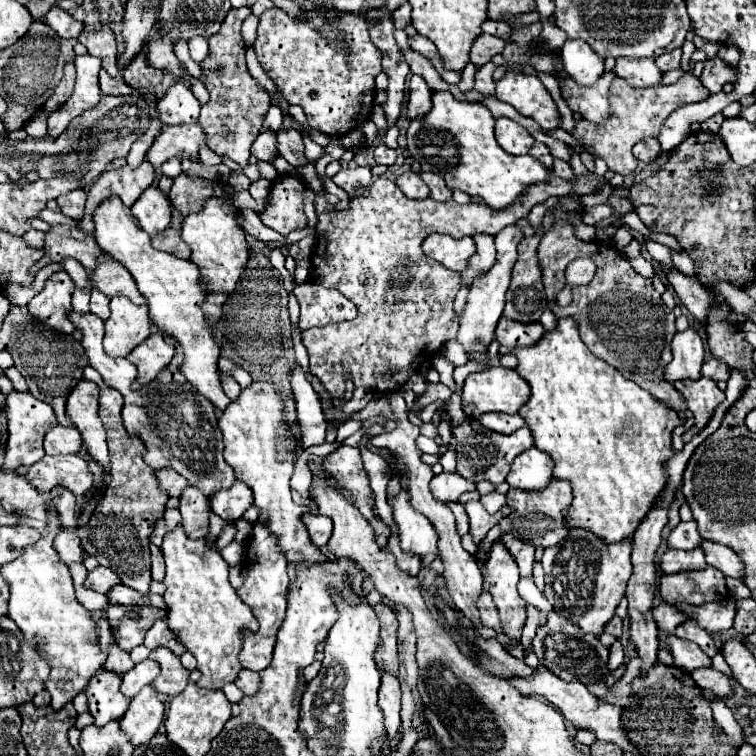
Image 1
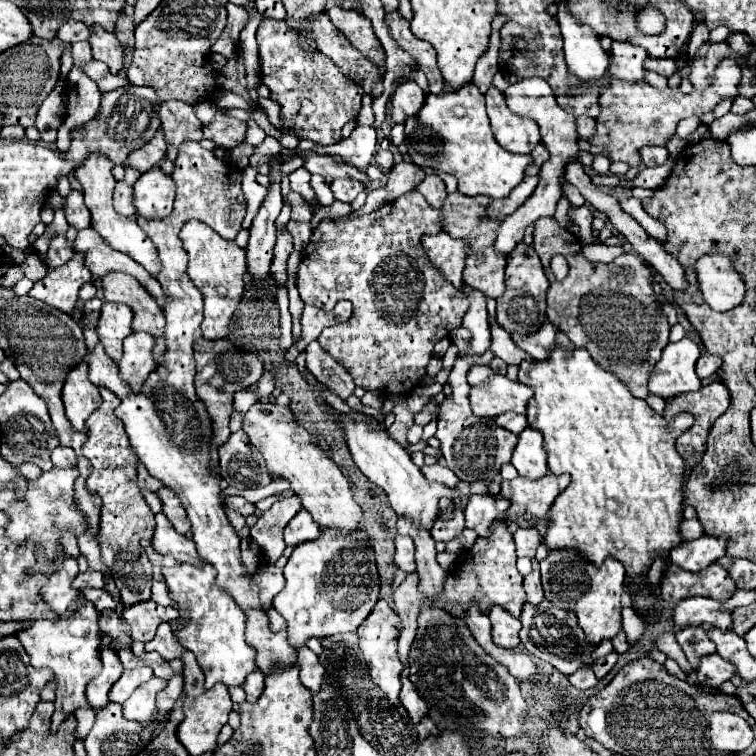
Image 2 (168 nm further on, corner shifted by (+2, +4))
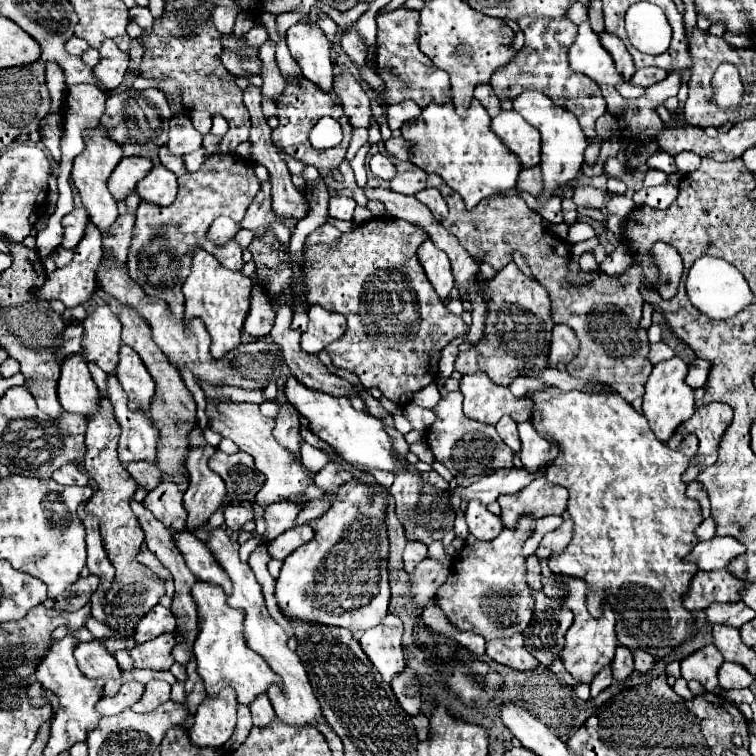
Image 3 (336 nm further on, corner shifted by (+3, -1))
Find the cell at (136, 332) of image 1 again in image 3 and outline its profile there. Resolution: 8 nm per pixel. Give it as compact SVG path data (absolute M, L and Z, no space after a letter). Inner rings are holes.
M108 305L88 313L82 321L84 327L84 353L88 361L94 361L102 371L114 373L118 367L120 331L122 325Z

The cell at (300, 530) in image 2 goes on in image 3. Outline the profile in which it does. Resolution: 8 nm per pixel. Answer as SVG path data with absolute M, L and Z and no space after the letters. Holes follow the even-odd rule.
M308 523L298 525L298 527L292 527L292 529L280 533L274 541L270 541L268 551L270 551L272 559L286 559L292 551L296 551L298 547L308 543L312 537L314 537L314 531Z

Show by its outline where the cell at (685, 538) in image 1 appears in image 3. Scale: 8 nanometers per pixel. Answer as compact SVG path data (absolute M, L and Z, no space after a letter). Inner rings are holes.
M704 519L696 527L696 537L698 539L712 539L714 535L716 535L716 523L714 523L714 519Z

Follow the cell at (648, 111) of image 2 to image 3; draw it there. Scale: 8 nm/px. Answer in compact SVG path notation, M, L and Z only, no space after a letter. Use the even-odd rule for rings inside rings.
M722 63L718 65L714 79L714 101L720 109L738 109L742 101L742 81L738 67L734 63Z

